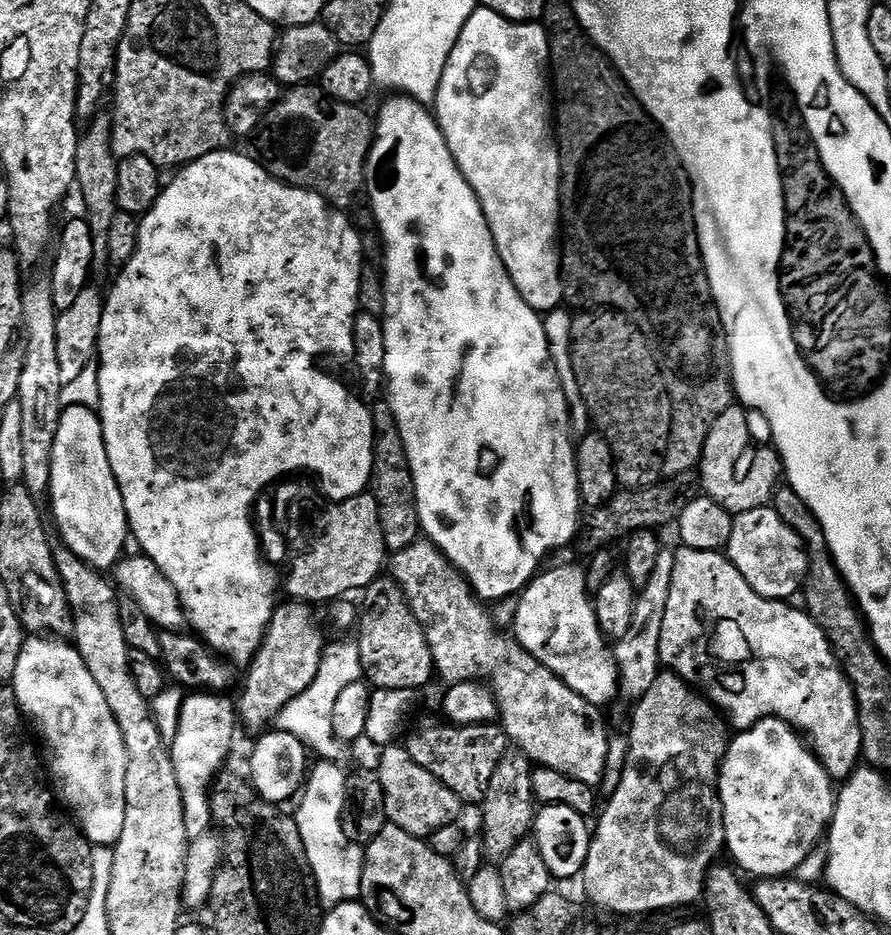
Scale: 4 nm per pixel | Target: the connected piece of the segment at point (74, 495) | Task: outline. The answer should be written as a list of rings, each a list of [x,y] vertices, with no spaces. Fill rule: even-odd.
[[[77,404],[65,407],[54,439],[51,482],[52,512],[68,543],[67,549],[91,568],[115,569],[125,555],[124,543],[130,540],[130,529],[122,490],[108,457],[104,427],[96,408]]]

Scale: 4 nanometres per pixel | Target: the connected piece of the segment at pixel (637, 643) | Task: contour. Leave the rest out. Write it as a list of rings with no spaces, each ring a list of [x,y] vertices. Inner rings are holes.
[[[662,550],[658,554],[658,566],[654,568],[654,574],[650,576],[650,582],[646,582],[644,588],[639,589],[636,602],[636,617],[632,619],[632,630],[627,636],[615,645],[616,665],[620,668],[620,687],[623,695],[639,698],[654,686],[654,682],[660,677],[662,665],[660,663],[660,643],[662,642],[662,624],[666,602],[670,602],[670,588],[674,578],[674,566],[676,565],[676,552]]]

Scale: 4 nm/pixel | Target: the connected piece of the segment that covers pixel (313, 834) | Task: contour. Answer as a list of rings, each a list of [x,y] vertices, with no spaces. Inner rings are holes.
[[[320,760],[317,763],[309,771],[301,795],[302,802],[294,815],[307,848],[307,858],[311,862],[321,905],[333,908],[359,899],[366,852],[357,841],[350,839],[344,828],[350,799],[349,775],[335,761]]]

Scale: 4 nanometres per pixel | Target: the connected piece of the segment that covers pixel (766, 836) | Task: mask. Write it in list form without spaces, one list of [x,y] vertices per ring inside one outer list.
[[[767,716],[764,720],[759,720],[752,728],[745,728],[739,734],[731,737],[728,745],[728,755],[724,757],[722,765],[722,776],[724,781],[720,785],[720,797],[724,803],[724,842],[727,855],[732,855],[737,860],[735,863],[741,869],[744,867],[750,875],[756,876],[755,878],[784,878],[795,873],[792,871],[795,868],[802,867],[807,862],[808,855],[816,848],[816,843],[819,840],[821,843],[825,839],[832,822],[832,815],[836,809],[836,797],[838,795],[838,788],[832,776],[824,768],[824,763],[821,762],[820,757],[806,743],[805,737],[793,728],[788,721],[780,719],[779,716]]]

